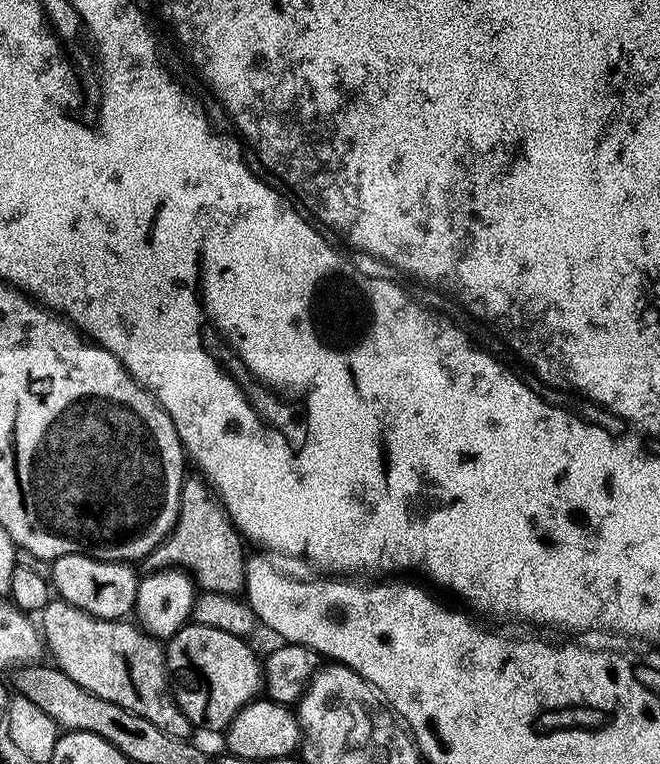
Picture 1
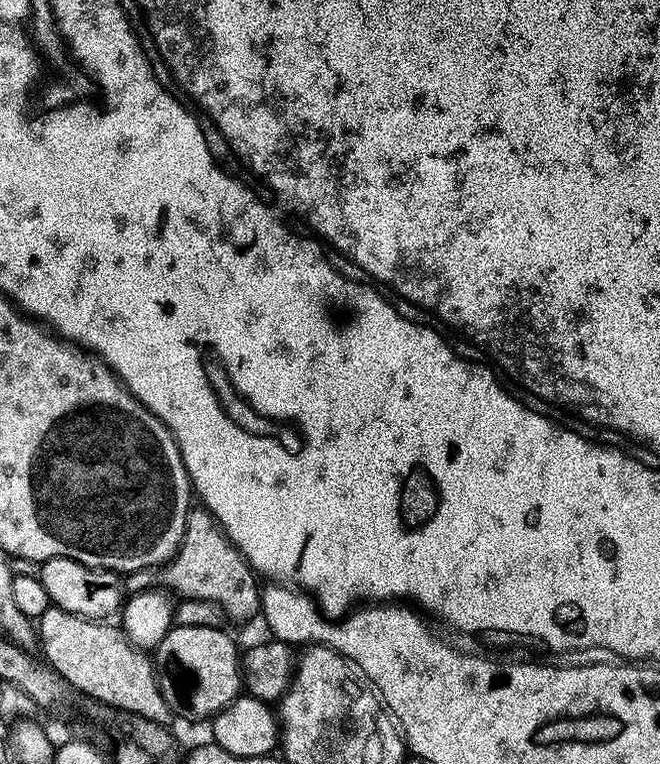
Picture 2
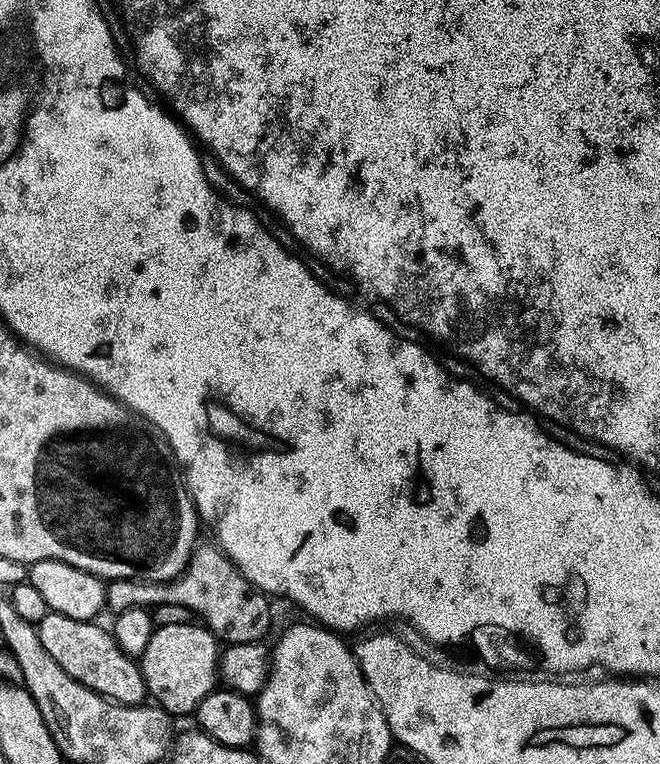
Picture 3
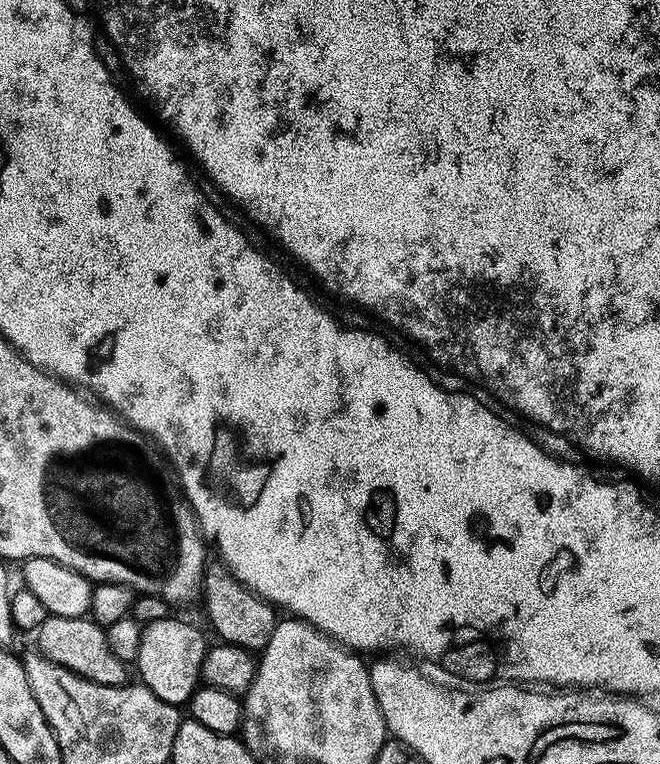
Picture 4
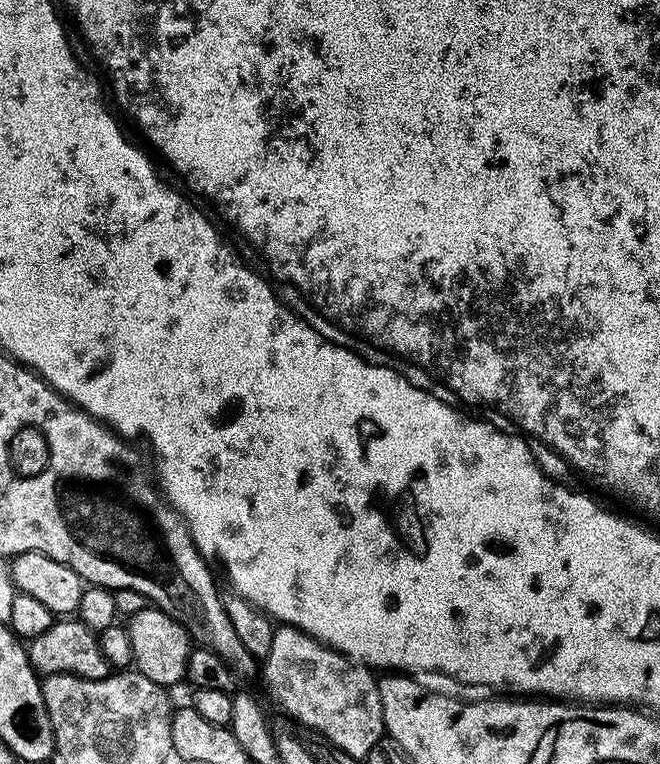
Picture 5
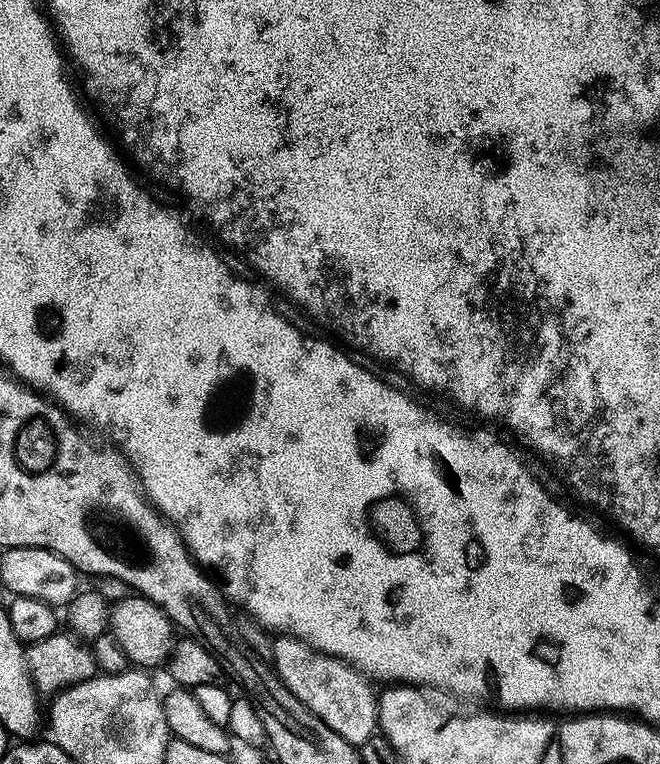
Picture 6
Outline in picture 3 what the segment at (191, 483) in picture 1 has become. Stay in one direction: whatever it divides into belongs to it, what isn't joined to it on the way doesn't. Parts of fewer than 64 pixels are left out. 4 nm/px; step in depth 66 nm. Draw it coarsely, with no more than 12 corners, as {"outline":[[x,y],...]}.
{"outline":[[197,543],[181,576],[106,584],[112,614],[186,606],[221,642],[263,641],[269,597],[223,548]]}

